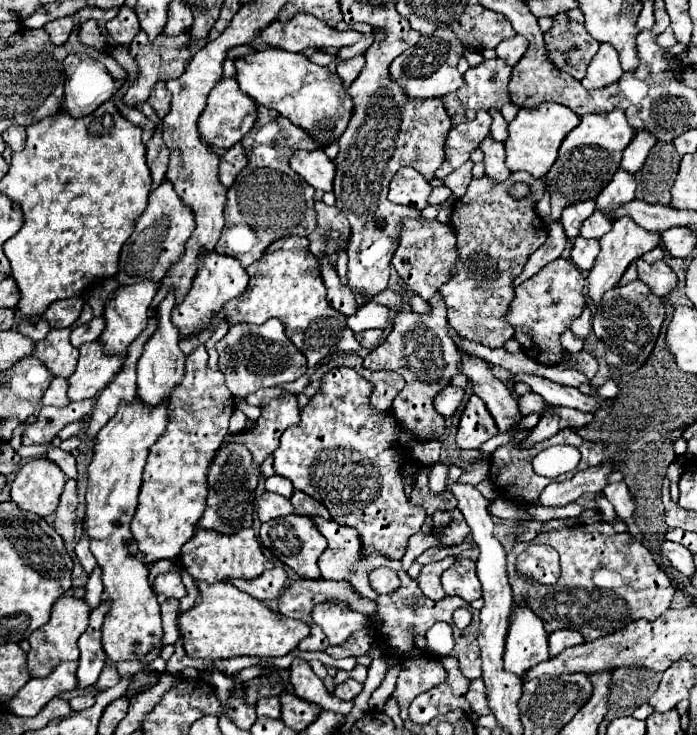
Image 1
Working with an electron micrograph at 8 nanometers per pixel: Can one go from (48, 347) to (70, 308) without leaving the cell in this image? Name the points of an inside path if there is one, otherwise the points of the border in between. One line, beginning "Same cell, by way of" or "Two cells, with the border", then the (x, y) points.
Two cells, with the border (51, 328), (66, 328), (70, 325), (73, 325), (76, 322), (76, 319), (80, 316), (84, 304)

